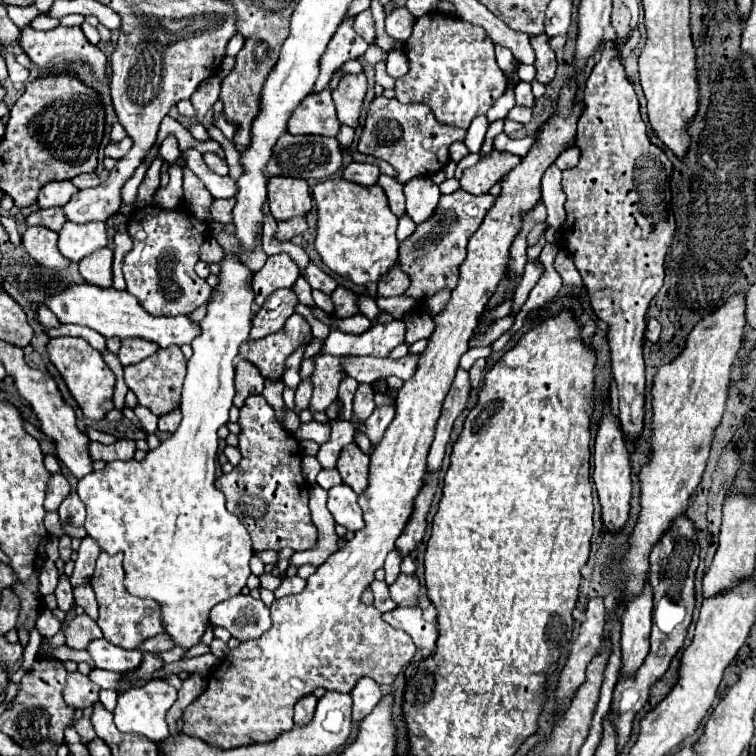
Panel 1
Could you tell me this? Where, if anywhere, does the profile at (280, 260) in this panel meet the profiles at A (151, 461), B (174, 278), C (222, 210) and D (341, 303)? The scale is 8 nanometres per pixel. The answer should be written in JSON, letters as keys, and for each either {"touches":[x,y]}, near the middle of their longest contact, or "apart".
{"A":{"touches":[253,298]},"B":"apart","C":"apart","D":"apart"}

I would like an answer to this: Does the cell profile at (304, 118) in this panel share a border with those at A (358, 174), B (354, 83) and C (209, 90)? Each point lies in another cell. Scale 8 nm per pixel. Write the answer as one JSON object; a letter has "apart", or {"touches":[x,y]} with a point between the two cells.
{"A":"apart","B":{"touches":[335,109]},"C":"apart"}

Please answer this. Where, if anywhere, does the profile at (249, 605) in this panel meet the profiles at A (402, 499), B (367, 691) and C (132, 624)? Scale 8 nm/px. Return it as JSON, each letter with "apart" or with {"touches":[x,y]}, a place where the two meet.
{"A":{"touches":[265,631]},"B":"apart","C":"apart"}

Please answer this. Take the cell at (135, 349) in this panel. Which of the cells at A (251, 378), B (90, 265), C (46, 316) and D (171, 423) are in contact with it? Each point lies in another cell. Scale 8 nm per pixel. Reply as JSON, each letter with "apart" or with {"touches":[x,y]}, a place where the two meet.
{"A":"apart","B":"apart","C":"apart","D":"apart"}

